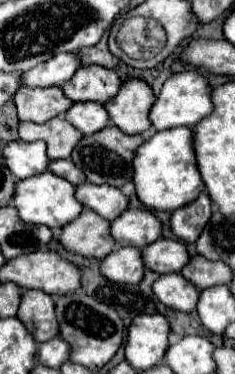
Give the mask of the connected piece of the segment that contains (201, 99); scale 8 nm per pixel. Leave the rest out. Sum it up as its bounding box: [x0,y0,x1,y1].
[149,68,213,130]

